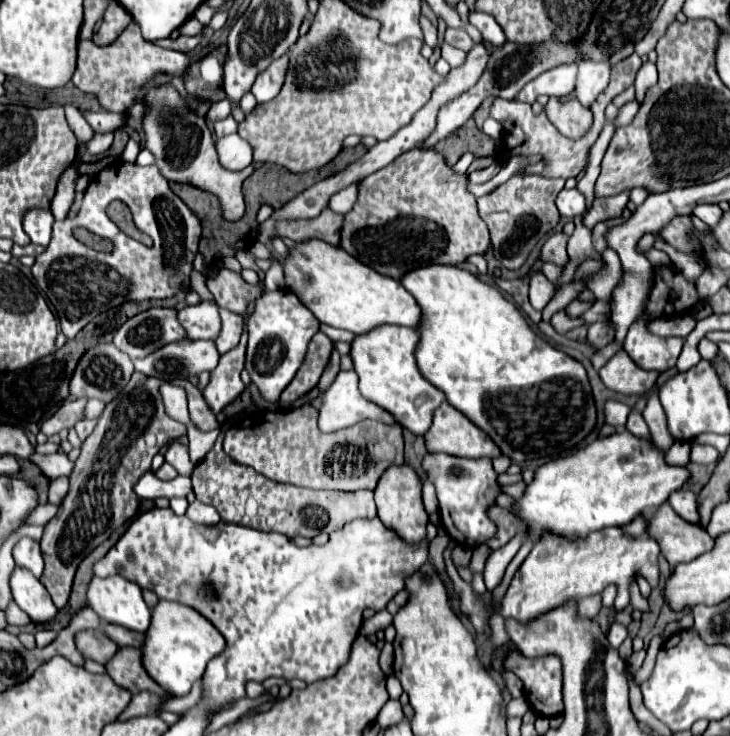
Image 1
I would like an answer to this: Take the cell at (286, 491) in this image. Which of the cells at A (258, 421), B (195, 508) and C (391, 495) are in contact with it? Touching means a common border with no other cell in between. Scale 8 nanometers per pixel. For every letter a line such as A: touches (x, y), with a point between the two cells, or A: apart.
A: touches (281, 481)
B: touches (212, 507)
C: touches (375, 503)

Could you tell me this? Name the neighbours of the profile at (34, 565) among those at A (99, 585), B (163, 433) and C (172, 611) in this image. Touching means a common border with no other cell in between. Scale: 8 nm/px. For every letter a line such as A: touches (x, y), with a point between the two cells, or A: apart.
A: apart
B: touches (42, 559)
C: apart

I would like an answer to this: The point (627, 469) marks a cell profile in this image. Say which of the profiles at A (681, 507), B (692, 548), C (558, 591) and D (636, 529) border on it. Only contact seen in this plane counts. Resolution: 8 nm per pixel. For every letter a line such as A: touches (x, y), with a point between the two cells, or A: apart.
A: touches (674, 491)
B: touches (658, 507)
C: touches (578, 537)
D: touches (633, 519)

